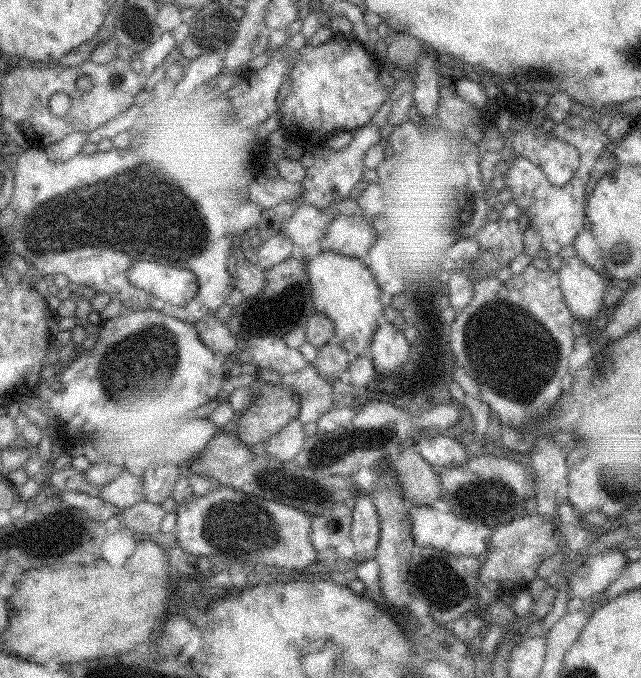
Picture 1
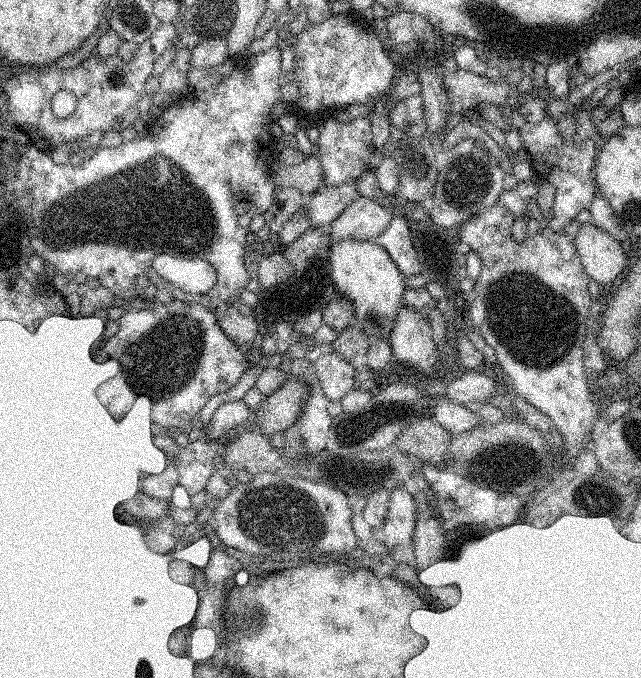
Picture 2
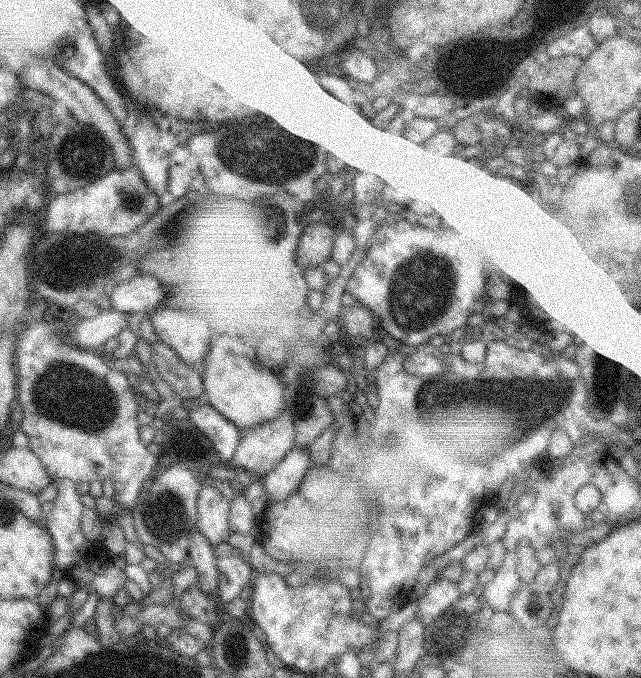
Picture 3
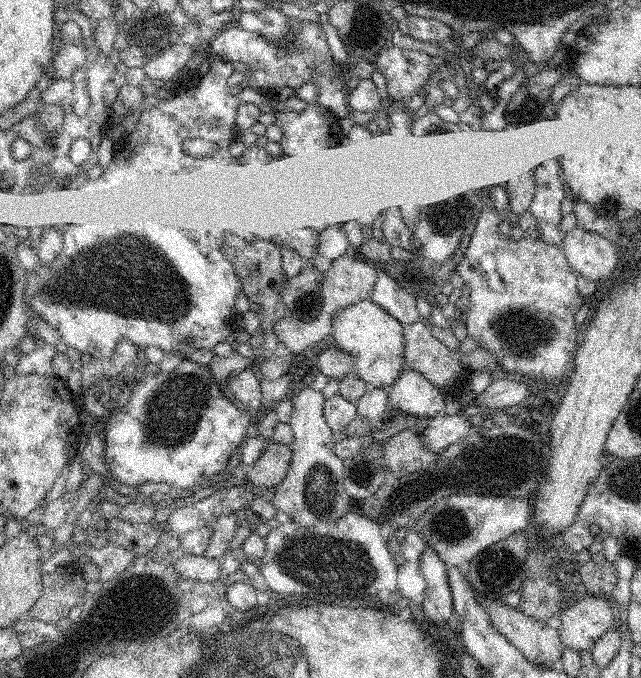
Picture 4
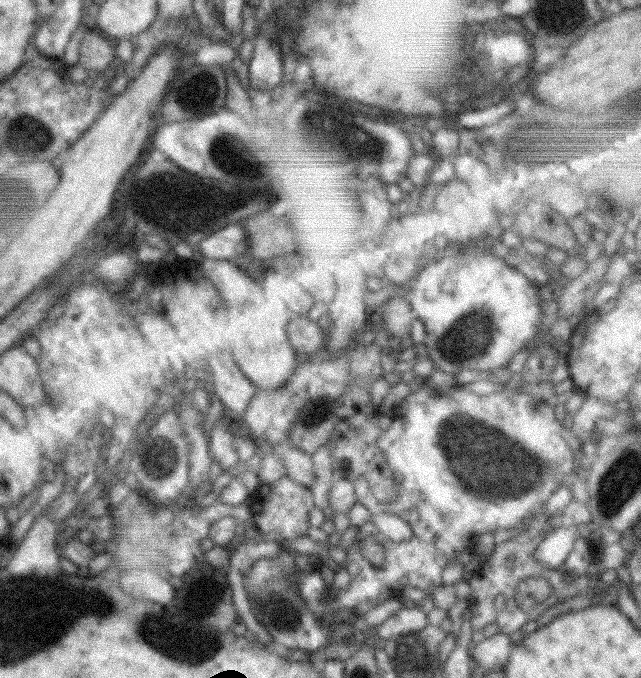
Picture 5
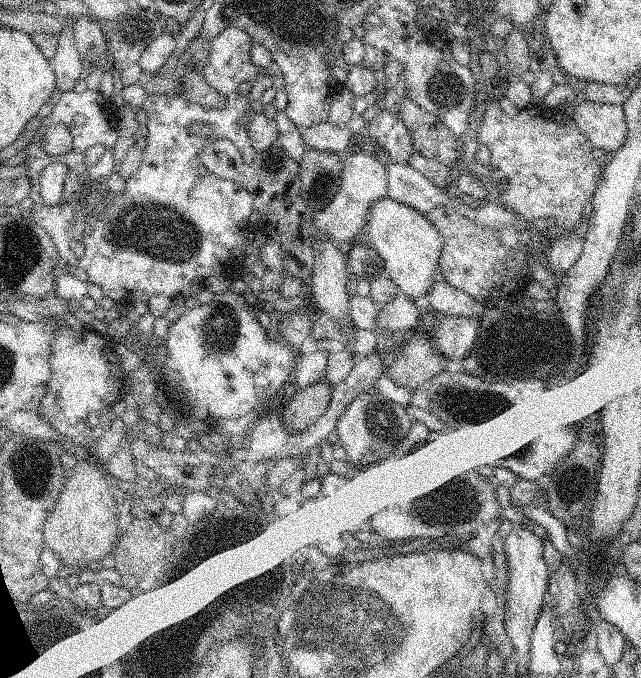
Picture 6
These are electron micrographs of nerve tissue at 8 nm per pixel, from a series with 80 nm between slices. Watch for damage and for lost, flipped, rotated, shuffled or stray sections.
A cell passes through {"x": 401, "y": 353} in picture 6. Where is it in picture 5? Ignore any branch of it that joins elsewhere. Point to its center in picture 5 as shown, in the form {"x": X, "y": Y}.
{"x": 269, "y": 236}

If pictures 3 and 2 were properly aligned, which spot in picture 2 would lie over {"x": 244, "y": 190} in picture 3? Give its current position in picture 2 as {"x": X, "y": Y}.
{"x": 322, "y": 488}

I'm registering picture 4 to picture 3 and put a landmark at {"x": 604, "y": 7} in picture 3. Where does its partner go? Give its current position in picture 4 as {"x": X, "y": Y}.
{"x": 2, "y": 665}

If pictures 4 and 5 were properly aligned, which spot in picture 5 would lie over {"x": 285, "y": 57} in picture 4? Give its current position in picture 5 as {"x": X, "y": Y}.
{"x": 288, "y": 595}

